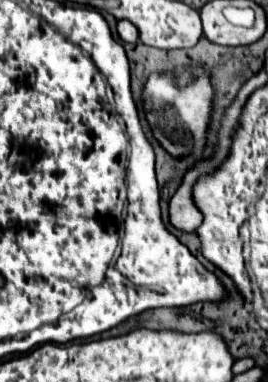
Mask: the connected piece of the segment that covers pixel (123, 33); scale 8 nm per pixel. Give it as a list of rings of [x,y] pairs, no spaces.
[[[126,20],[118,22],[118,36],[124,42],[138,42],[138,30],[136,30],[136,26],[132,22],[126,22]]]

